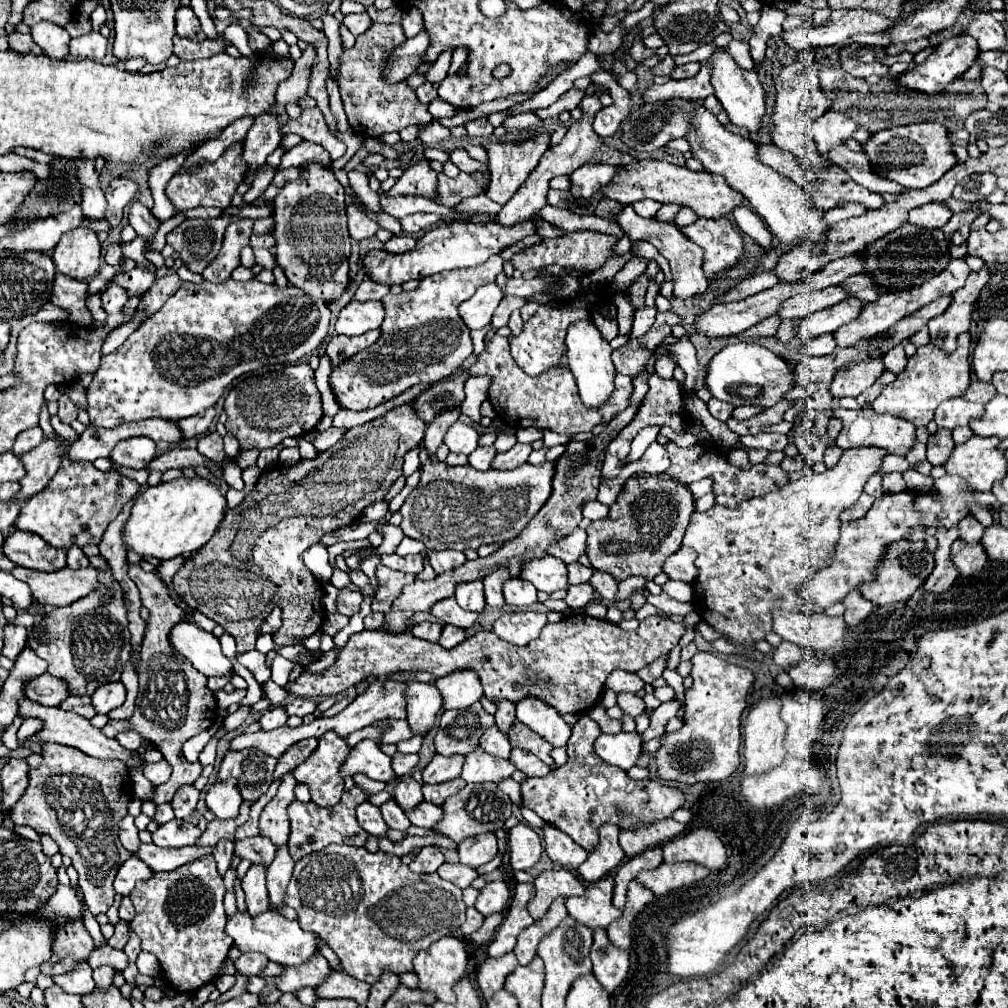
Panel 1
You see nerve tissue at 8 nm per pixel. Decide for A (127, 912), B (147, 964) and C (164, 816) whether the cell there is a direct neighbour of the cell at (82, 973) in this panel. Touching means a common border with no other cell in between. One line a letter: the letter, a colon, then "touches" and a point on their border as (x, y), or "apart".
A: apart
B: apart
C: apart

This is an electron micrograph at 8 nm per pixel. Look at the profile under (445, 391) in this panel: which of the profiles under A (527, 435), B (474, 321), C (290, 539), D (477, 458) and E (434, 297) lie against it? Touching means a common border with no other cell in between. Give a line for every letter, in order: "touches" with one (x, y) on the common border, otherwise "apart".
A: apart
B: apart
C: touches (417, 414)
D: apart
E: touches (445, 377)

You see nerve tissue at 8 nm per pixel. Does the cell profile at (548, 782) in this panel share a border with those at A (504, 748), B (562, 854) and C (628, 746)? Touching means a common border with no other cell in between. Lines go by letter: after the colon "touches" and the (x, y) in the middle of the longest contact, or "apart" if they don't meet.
A: apart
B: touches (568, 835)
C: touches (601, 757)

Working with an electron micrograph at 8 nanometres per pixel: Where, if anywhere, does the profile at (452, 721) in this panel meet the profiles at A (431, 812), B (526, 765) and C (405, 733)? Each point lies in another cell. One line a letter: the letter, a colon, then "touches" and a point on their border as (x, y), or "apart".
A: apart
B: apart
C: apart

